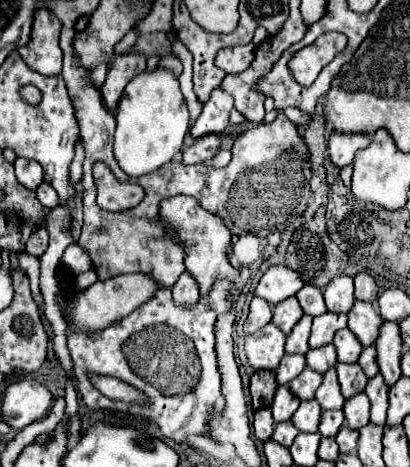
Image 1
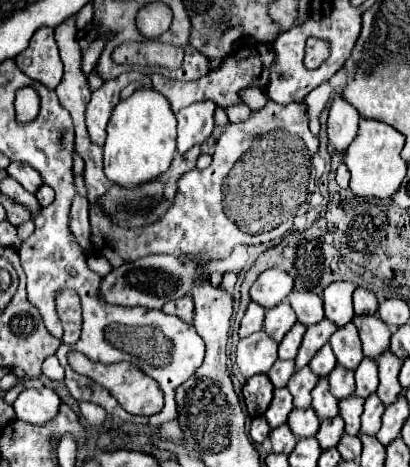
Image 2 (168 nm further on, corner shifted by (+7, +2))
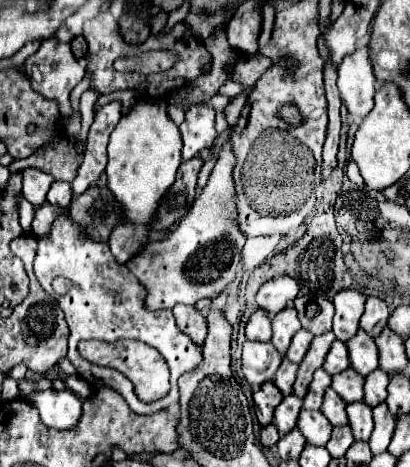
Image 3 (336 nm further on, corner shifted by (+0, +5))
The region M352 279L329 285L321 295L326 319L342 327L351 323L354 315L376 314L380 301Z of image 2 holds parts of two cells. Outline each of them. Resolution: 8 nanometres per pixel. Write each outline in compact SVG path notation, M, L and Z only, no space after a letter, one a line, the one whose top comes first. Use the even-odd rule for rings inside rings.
M352 279L337 281L329 285L321 295L326 319L333 325L342 327L351 323L353 311L353 293L357 286Z
M356 287L353 293L353 311L355 315L376 314L380 301L366 288Z

